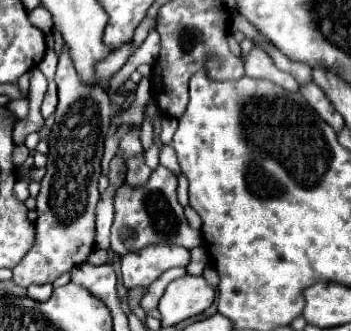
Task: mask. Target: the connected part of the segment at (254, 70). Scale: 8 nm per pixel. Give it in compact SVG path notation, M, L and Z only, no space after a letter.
M254 47L254 49L246 55L244 63L246 63L246 75L248 75L248 77L254 77L254 79L270 79L270 81L274 81L274 83L280 83L280 85L282 85L284 89L288 89L288 91L298 91L298 89L300 89L300 85L296 83L296 79L292 79L292 75L280 71L280 69L272 63L270 55L268 55L266 51L262 51L260 47Z

